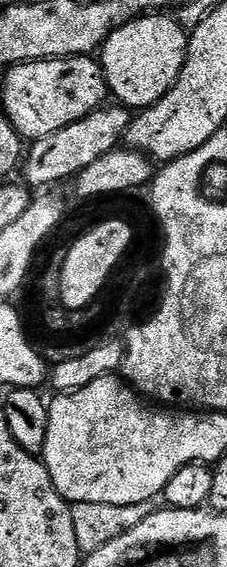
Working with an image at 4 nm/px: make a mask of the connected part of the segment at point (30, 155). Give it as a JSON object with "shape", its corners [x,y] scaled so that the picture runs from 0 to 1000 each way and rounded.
{"shape":[[[467,185],[295,220],[295,228],[260,228],[260,235],[225,235],[225,242],[159,247],[101,280],[106,321],[145,333],[216,333],[229,332],[216,330],[229,323],[269,323],[282,316],[317,317],[366,298],[383,298],[383,291],[436,284],[436,277],[454,277],[476,266],[520,265],[524,254],[551,243],[573,208],[573,198],[546,187]]]}

